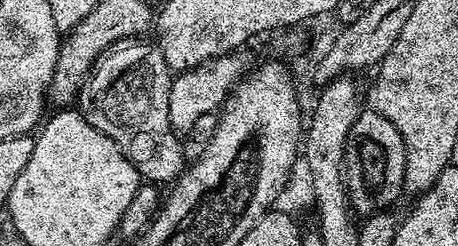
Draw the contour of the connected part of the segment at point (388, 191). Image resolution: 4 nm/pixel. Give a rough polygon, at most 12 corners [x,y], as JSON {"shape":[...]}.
{"shape":[[360,110],[343,150],[354,214],[404,194],[407,146],[393,121]]}

